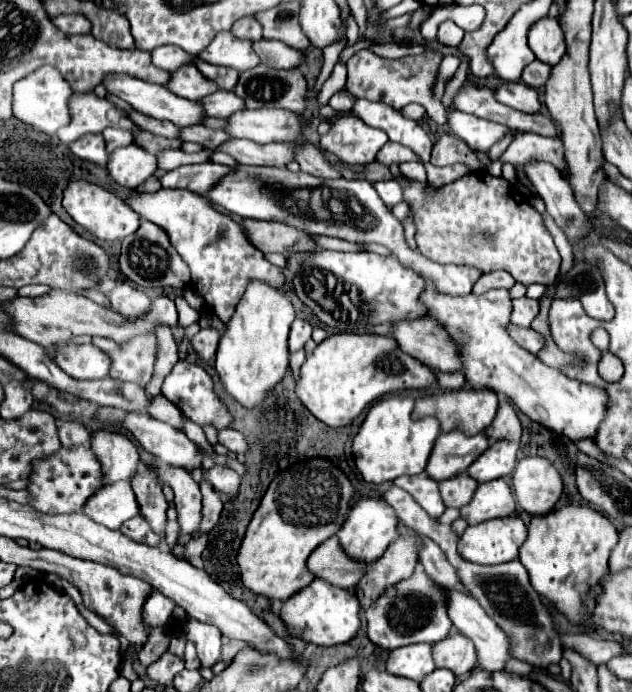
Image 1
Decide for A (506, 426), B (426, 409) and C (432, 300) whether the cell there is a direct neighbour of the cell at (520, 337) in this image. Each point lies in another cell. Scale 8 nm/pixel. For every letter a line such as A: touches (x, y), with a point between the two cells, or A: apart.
A: apart
B: apart
C: touches (517, 343)

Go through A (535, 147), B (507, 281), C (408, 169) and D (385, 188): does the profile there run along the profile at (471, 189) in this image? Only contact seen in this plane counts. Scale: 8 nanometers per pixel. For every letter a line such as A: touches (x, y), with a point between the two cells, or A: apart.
A: touches (490, 174)
B: touches (505, 271)
C: touches (416, 179)
D: touches (401, 191)

